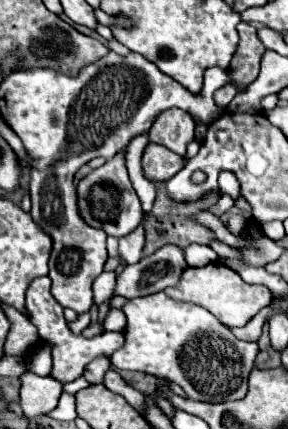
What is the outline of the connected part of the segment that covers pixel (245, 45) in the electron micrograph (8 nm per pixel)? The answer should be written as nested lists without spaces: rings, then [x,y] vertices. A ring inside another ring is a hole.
[[[240,22],[238,34],[240,34],[240,44],[238,44],[238,50],[232,58],[228,72],[230,72],[230,76],[234,76],[234,80],[238,80],[238,84],[250,84],[252,80],[258,78],[260,60],[262,60],[266,48],[260,42],[256,28],[252,24]]]

